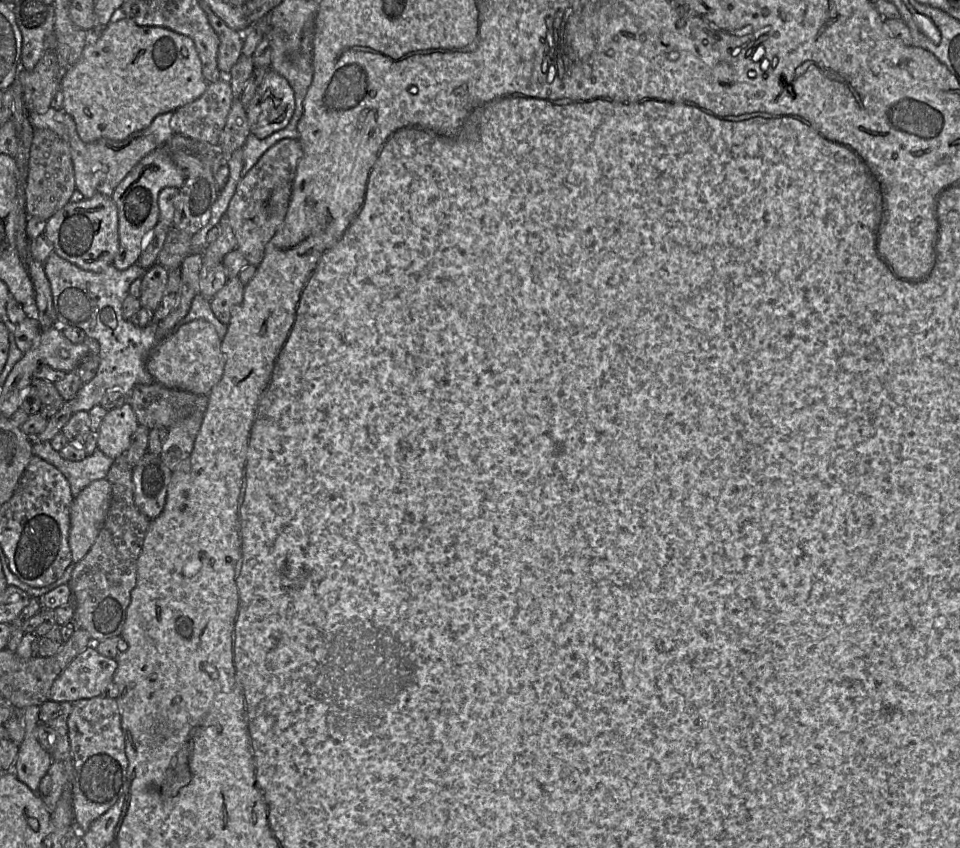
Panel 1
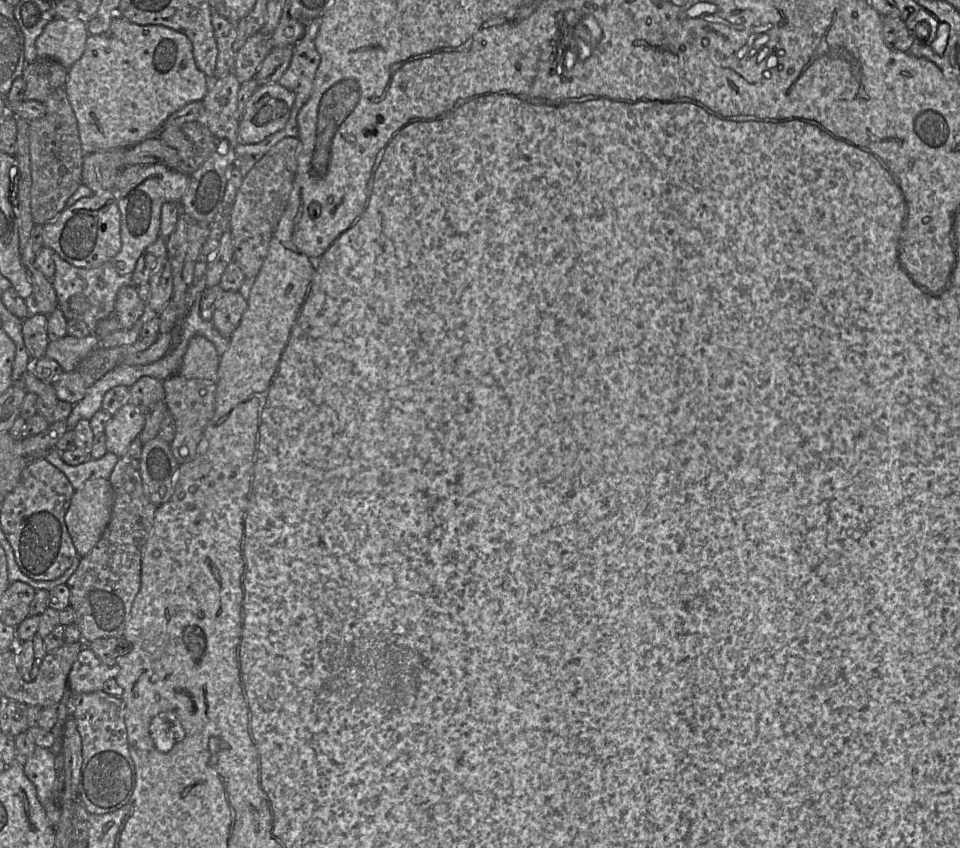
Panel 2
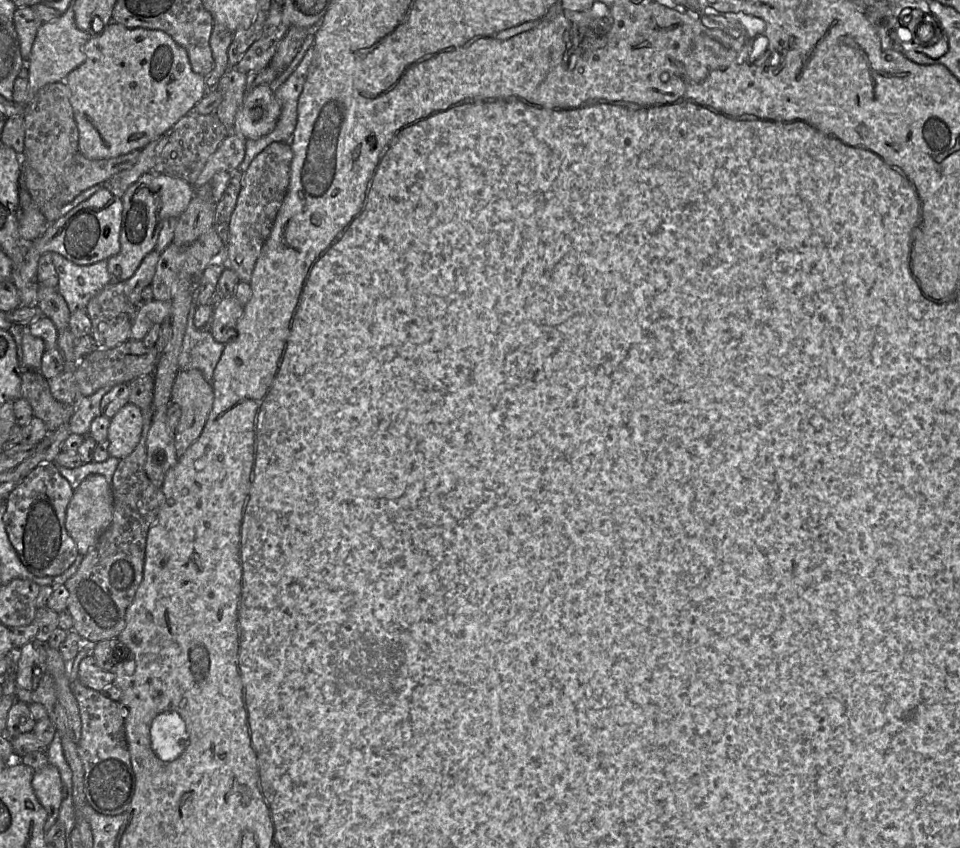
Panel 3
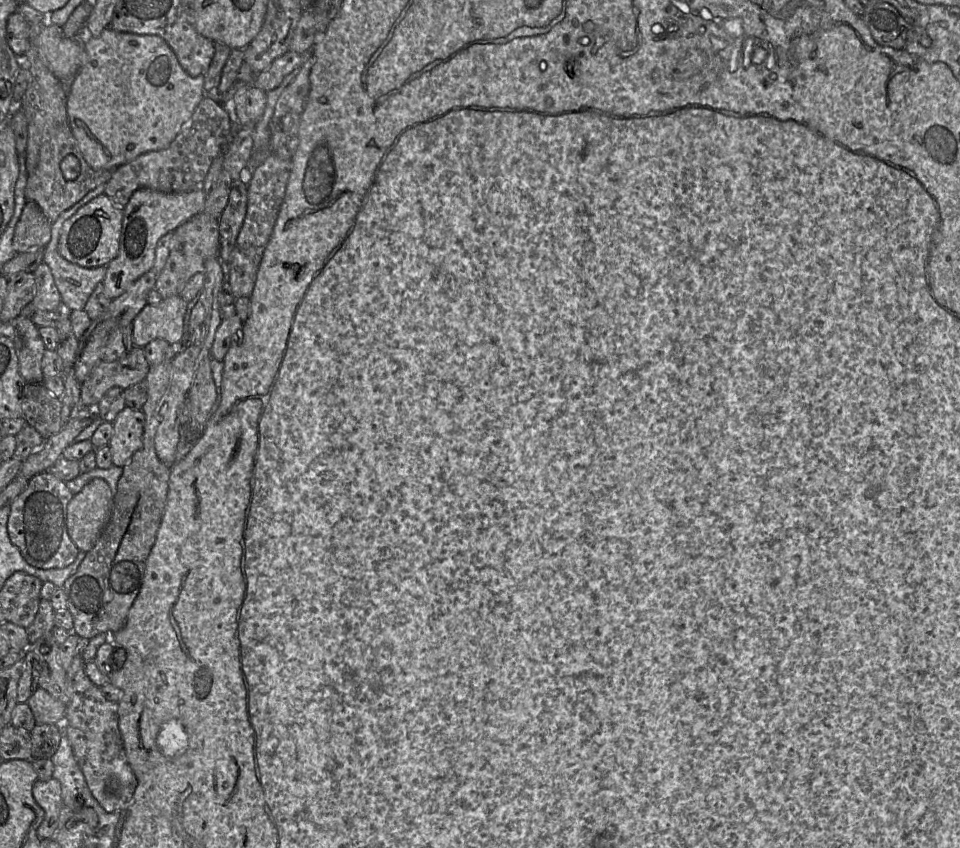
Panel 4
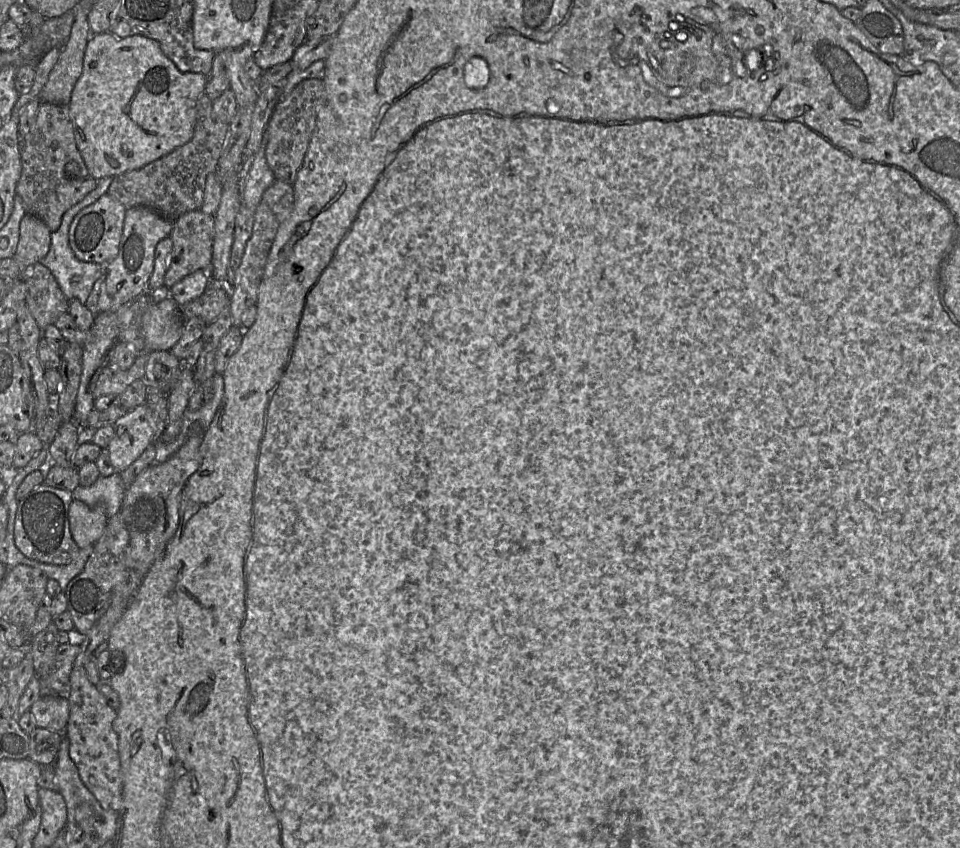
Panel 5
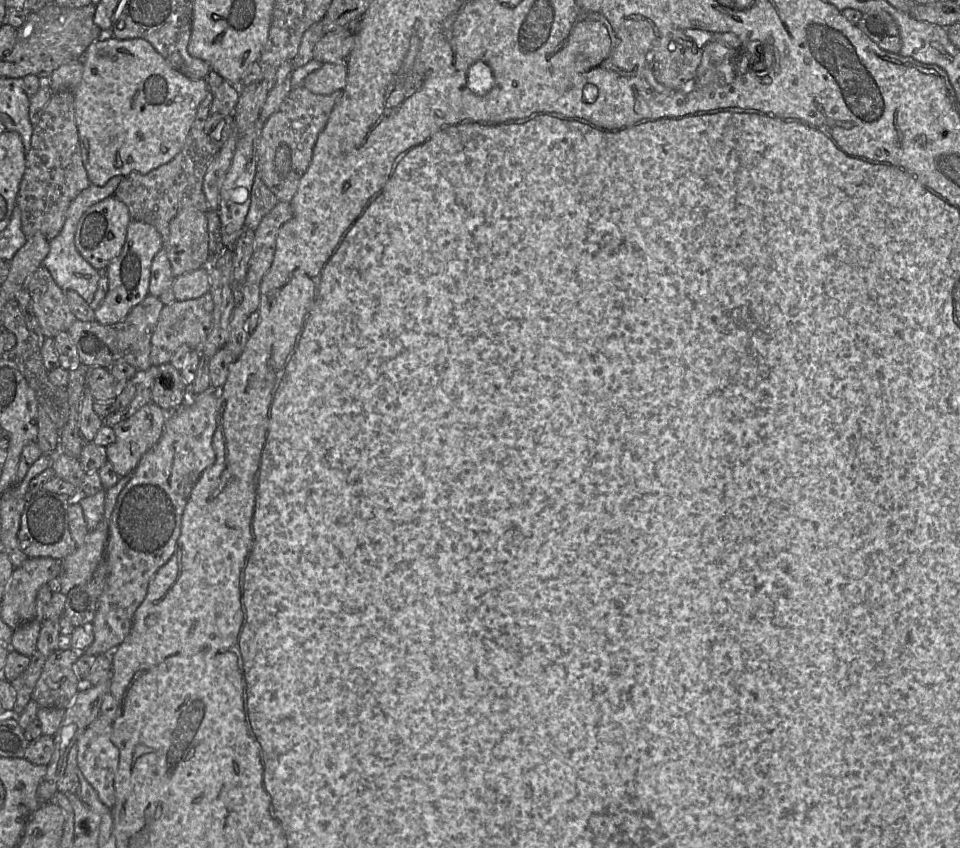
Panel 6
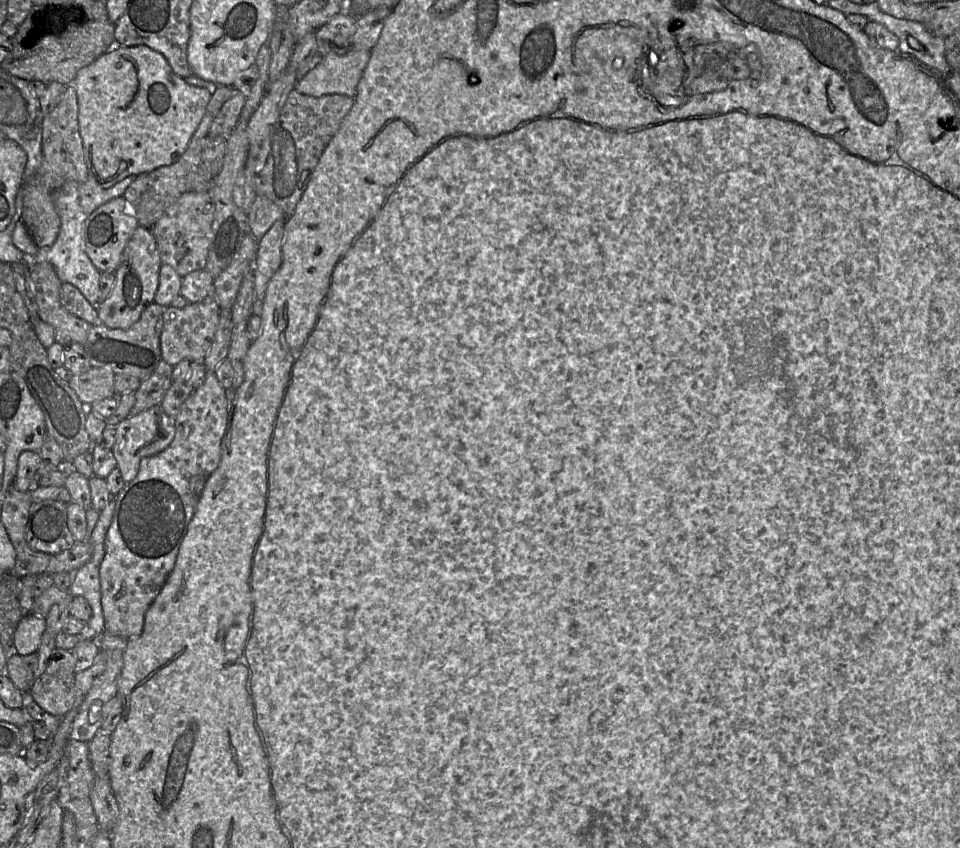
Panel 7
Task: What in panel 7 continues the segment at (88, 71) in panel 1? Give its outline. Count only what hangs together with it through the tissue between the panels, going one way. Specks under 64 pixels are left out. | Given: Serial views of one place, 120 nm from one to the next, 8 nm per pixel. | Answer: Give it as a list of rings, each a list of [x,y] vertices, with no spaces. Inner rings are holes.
[[[116,45],[109,51],[102,54],[91,64],[81,68],[72,83],[76,89],[78,100],[78,124],[79,132],[82,138],[84,160],[87,166],[89,176],[92,176],[103,188],[110,188],[132,175],[140,175],[151,172],[163,166],[174,164],[186,151],[192,136],[198,128],[210,101],[210,92],[203,87],[188,84],[185,79],[176,75],[165,57],[145,45],[121,46]]]

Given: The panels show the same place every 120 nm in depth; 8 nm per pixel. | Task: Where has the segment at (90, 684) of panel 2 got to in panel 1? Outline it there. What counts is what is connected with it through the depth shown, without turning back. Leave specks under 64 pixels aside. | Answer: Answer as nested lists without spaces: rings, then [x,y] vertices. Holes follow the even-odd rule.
[[[91,644],[54,681],[49,699],[57,703],[98,697],[113,681],[117,660],[101,655]]]

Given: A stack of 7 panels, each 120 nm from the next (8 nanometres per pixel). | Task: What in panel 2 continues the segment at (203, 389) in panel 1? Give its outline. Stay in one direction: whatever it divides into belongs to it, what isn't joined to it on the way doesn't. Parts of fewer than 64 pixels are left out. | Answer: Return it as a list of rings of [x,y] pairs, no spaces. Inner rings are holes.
[[[203,336],[193,337],[179,367],[179,374],[187,379],[216,383],[220,356],[215,346]]]

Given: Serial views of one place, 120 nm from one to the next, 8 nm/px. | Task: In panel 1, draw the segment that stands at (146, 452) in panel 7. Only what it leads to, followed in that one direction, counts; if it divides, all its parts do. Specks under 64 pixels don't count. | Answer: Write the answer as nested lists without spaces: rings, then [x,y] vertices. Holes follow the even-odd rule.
[[[128,402],[107,411],[99,428],[98,449],[112,459],[125,454],[138,425]]]

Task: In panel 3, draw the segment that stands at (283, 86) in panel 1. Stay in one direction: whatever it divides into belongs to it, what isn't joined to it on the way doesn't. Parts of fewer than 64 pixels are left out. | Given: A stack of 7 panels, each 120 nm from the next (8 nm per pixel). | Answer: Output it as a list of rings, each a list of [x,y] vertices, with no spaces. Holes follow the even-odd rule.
[[[259,85],[244,95],[234,131],[246,139],[259,139],[269,134],[281,114],[281,105],[270,85]]]

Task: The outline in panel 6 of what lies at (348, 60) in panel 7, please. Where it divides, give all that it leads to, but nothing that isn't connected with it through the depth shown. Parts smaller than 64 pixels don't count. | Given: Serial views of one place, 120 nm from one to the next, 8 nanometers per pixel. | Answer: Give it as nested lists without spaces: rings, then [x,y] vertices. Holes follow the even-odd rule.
[[[323,63],[323,65],[311,72],[303,82],[303,85],[310,92],[318,95],[328,95],[335,91],[342,91],[347,82],[347,66],[346,63]]]

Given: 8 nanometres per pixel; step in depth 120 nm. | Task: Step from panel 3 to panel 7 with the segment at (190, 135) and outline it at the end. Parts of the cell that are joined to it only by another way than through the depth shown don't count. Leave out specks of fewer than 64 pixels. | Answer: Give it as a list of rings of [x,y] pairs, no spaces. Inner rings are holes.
[[[217,86],[215,92],[211,95],[206,112],[198,128],[192,136],[186,151],[179,160],[170,166],[163,166],[151,172],[138,175],[126,189],[123,197],[131,206],[133,215],[136,217],[140,226],[151,229],[166,210],[184,193],[209,191],[212,182],[205,181],[204,174],[202,174],[201,140],[208,135],[211,123],[218,115],[223,104],[229,100],[235,92],[241,91],[233,86]]]

